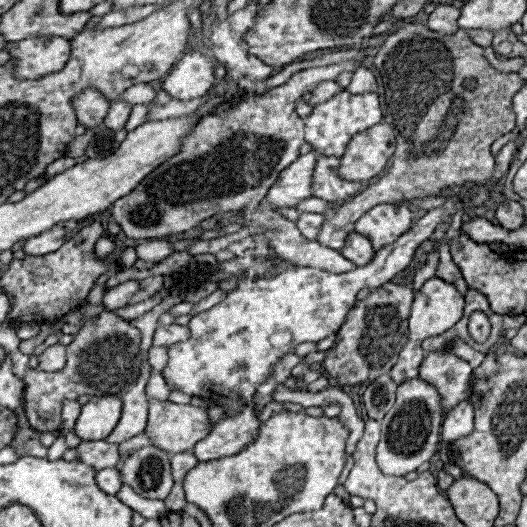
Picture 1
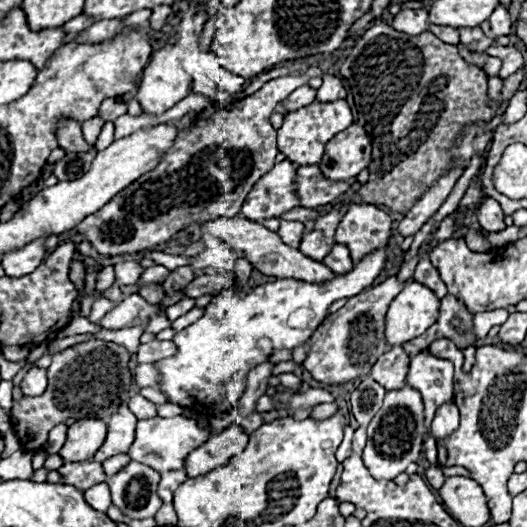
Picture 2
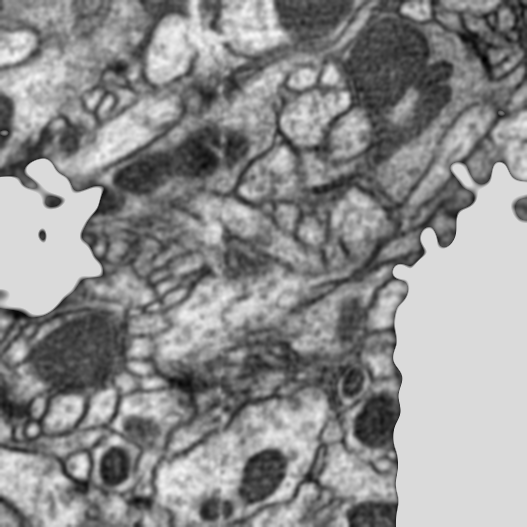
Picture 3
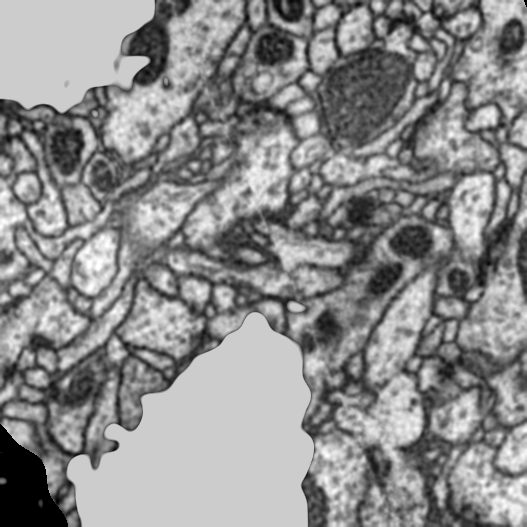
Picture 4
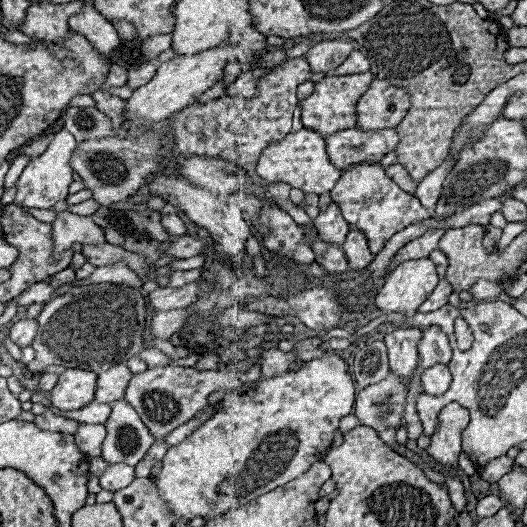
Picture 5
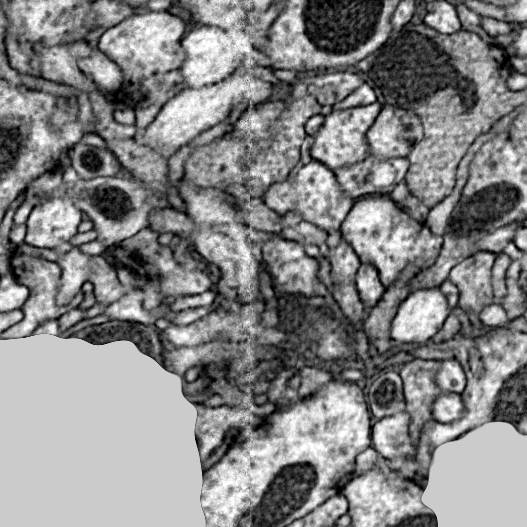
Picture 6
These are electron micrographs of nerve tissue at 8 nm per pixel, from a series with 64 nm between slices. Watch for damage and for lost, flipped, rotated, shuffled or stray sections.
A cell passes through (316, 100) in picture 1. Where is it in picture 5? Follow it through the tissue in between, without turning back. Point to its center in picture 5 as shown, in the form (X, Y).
(324, 57)

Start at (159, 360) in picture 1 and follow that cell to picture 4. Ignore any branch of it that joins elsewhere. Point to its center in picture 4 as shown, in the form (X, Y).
(307, 124)

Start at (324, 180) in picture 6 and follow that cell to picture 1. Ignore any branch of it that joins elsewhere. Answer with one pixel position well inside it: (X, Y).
(294, 185)

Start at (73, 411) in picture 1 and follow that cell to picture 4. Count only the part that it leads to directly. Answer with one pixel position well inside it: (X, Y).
(382, 24)

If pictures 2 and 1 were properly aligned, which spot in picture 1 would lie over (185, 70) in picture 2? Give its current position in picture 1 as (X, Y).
(216, 57)

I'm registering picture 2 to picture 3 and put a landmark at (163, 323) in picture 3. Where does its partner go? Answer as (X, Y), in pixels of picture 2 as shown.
(175, 349)

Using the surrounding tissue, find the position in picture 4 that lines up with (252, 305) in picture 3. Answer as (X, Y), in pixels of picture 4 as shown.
(224, 206)

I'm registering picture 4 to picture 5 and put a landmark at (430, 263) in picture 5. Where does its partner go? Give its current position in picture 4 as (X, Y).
(86, 293)

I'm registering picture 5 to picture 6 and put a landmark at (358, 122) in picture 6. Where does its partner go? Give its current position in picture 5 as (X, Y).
(351, 91)

